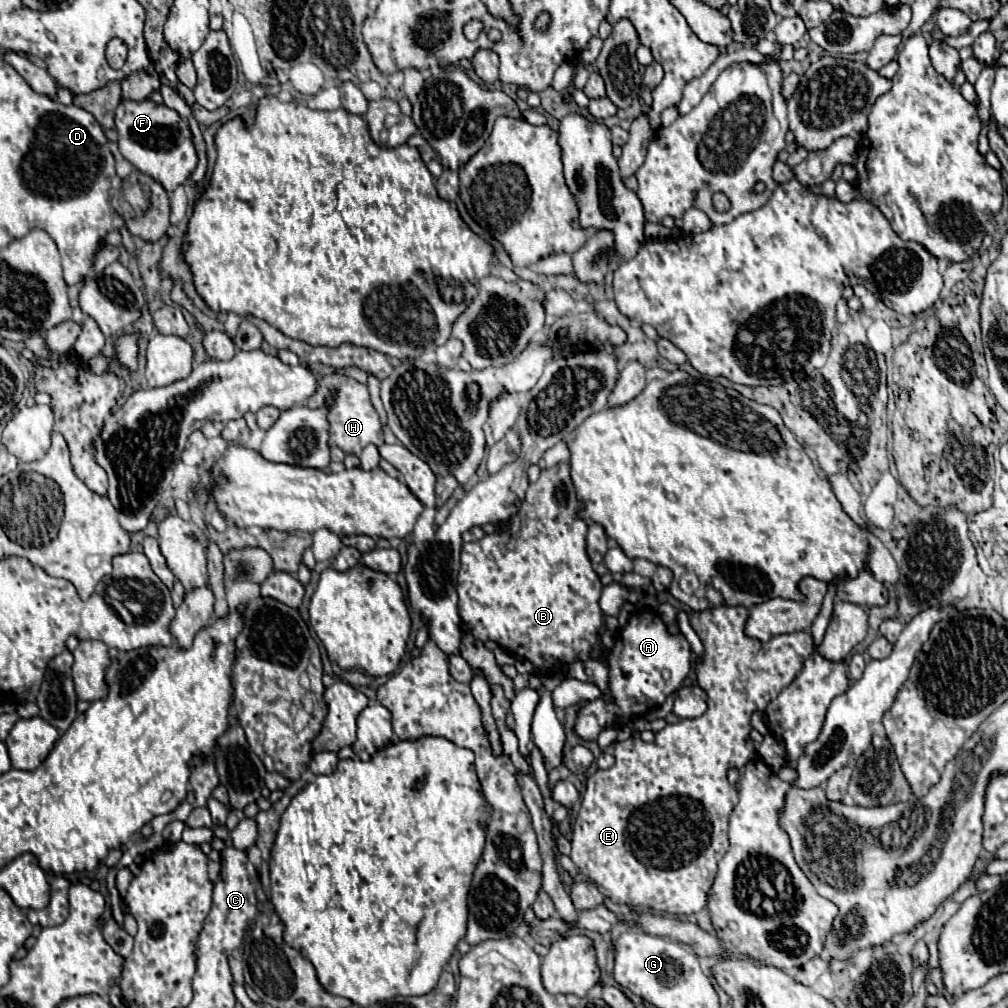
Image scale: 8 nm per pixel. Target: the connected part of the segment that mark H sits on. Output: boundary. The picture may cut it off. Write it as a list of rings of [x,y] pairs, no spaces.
[[[328,374],[320,378],[320,384],[314,392],[314,396],[310,396],[308,406],[310,408],[320,408],[324,406],[324,400],[328,396],[330,388],[338,388],[338,400],[332,406],[332,410],[328,412],[328,422],[330,422],[330,446],[340,448],[344,454],[354,454],[360,456],[362,450],[368,444],[376,444],[382,446],[384,444],[384,436],[382,436],[382,424],[380,424],[380,416],[376,412],[376,408],[370,402],[370,394],[368,394],[368,386],[360,384],[348,376],[340,376],[340,374]]]

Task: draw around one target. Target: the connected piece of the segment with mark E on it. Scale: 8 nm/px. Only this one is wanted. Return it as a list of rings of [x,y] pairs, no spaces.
[[[716,606],[716,608],[708,608],[704,612],[694,612],[690,618],[690,626],[696,630],[696,634],[700,636],[704,650],[706,650],[706,658],[696,662],[696,674],[698,674],[698,686],[702,690],[706,690],[708,694],[708,710],[694,720],[680,720],[676,724],[668,724],[664,730],[660,730],[654,738],[654,742],[642,742],[640,738],[628,738],[624,742],[616,742],[614,744],[614,766],[608,770],[598,770],[594,776],[588,778],[586,784],[586,792],[582,796],[582,806],[574,824],[574,836],[572,836],[572,852],[570,858],[572,862],[580,868],[580,872],[584,876],[588,876],[588,880],[592,880],[594,884],[602,886],[606,890],[606,894],[610,896],[612,902],[620,904],[620,906],[634,906],[634,908],[652,908],[656,912],[668,912],[668,914],[696,914],[706,906],[706,892],[712,886],[712,880],[716,876],[718,870],[718,862],[720,858],[728,852],[728,816],[732,812],[732,808],[738,804],[738,790],[736,786],[732,786],[726,778],[730,768],[742,768],[750,756],[754,754],[754,742],[750,740],[750,716],[756,710],[766,710],[766,704],[770,700],[774,700],[774,696],[778,696],[778,692],[782,692],[782,688],[786,688],[794,676],[800,672],[802,662],[806,660],[806,656],[810,656],[814,652],[814,642],[812,636],[806,632],[794,632],[794,634],[784,634],[784,636],[772,636],[768,642],[760,642],[754,638],[748,638],[744,634],[744,624],[748,618],[748,610],[738,606],[738,608],[730,608],[730,606]]]

